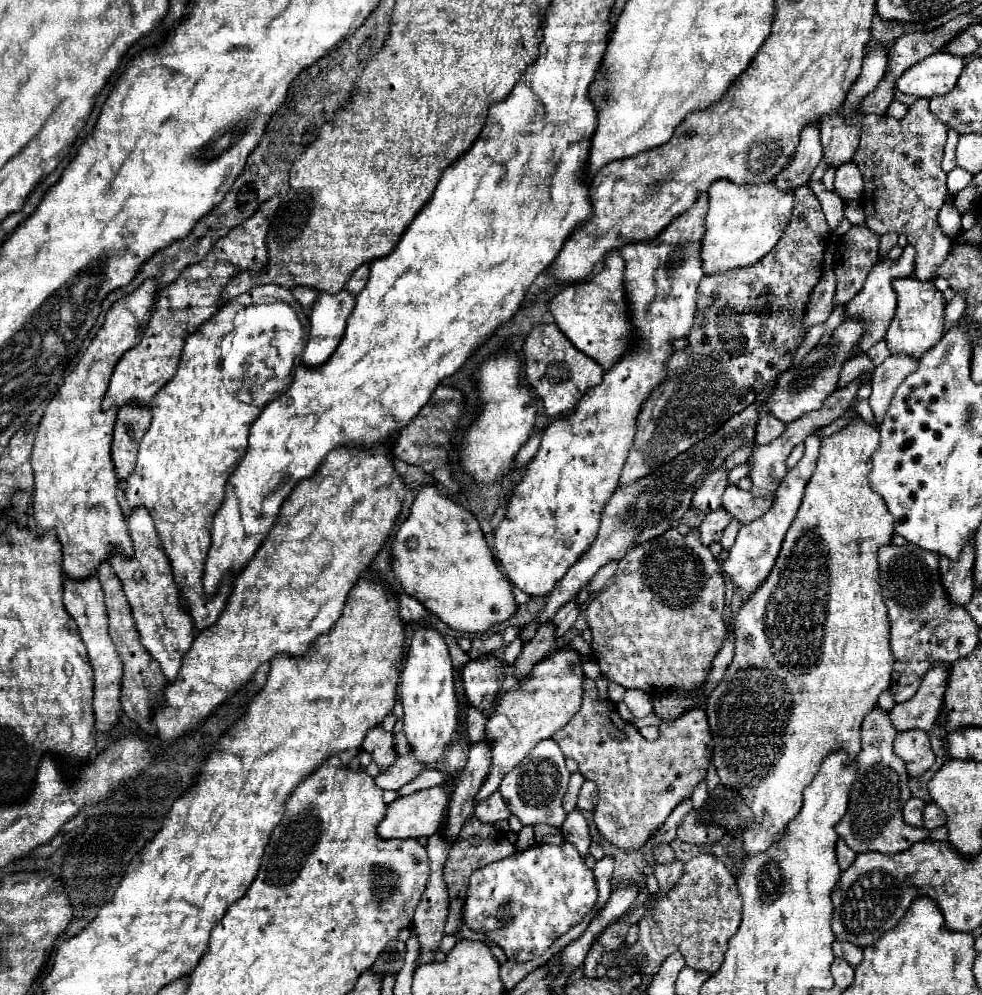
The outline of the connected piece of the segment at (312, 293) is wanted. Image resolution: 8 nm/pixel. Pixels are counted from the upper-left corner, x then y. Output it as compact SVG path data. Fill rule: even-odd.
M296 286L294 290L292 290L292 294L294 294L294 298L304 306L304 312L306 312L306 316L310 314L310 308L312 308L312 302L316 300L316 296L318 296L318 290L310 290L310 286Z

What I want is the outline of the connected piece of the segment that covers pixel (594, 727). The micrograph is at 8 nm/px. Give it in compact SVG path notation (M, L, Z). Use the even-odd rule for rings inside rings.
M584 678L582 690L580 710L554 734L554 740L564 756L578 762L578 772L586 780L596 782L598 804L594 808L594 822L600 834L620 848L636 850L662 826L670 810L706 778L714 748L706 710L696 706L670 722L662 722L658 740L648 742L634 724L620 718L612 700L598 698L592 678Z

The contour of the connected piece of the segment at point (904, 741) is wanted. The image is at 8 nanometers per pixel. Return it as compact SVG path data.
M922 730L898 732L894 740L894 754L906 762L906 772L910 778L922 776L934 764L928 734Z

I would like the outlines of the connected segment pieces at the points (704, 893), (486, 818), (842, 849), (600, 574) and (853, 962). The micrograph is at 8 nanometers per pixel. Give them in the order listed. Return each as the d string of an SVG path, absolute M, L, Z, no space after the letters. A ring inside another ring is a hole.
M700 854L692 858L686 864L686 870L678 884L664 896L658 896L652 904L654 906L646 910L646 914L638 922L638 942L626 948L618 958L618 964L624 968L624 974L632 974L636 970L656 974L664 958L676 950L684 954L686 964L690 968L710 974L718 972L718 966L722 964L726 952L726 944L738 930L742 916L742 900L736 888L736 878L726 868L726 864L712 854ZM638 954L644 954L648 958L646 964L638 968L628 966L628 962Z
M494 792L492 796L488 796L484 802L480 802L474 810L474 816L482 822L488 824L496 824L500 820L506 820L510 816L510 810L506 806L506 802L502 800L502 796L498 792Z
M838 840L838 844L836 844L836 856L838 856L840 868L842 868L842 870L846 870L846 868L848 868L848 866L854 862L856 852L854 852L854 850L850 850L850 848L846 846L846 842Z
M610 560L608 564L604 564L596 574L594 574L594 578L590 580L590 594L594 594L594 592L598 592L598 590L602 590L604 586L606 586L606 582L616 574L616 560Z
M834 940L832 950L834 950L836 958L842 956L844 960L848 960L850 966L858 966L860 960L862 960L862 948L858 948L858 946L850 944L850 942L838 942L838 940Z

